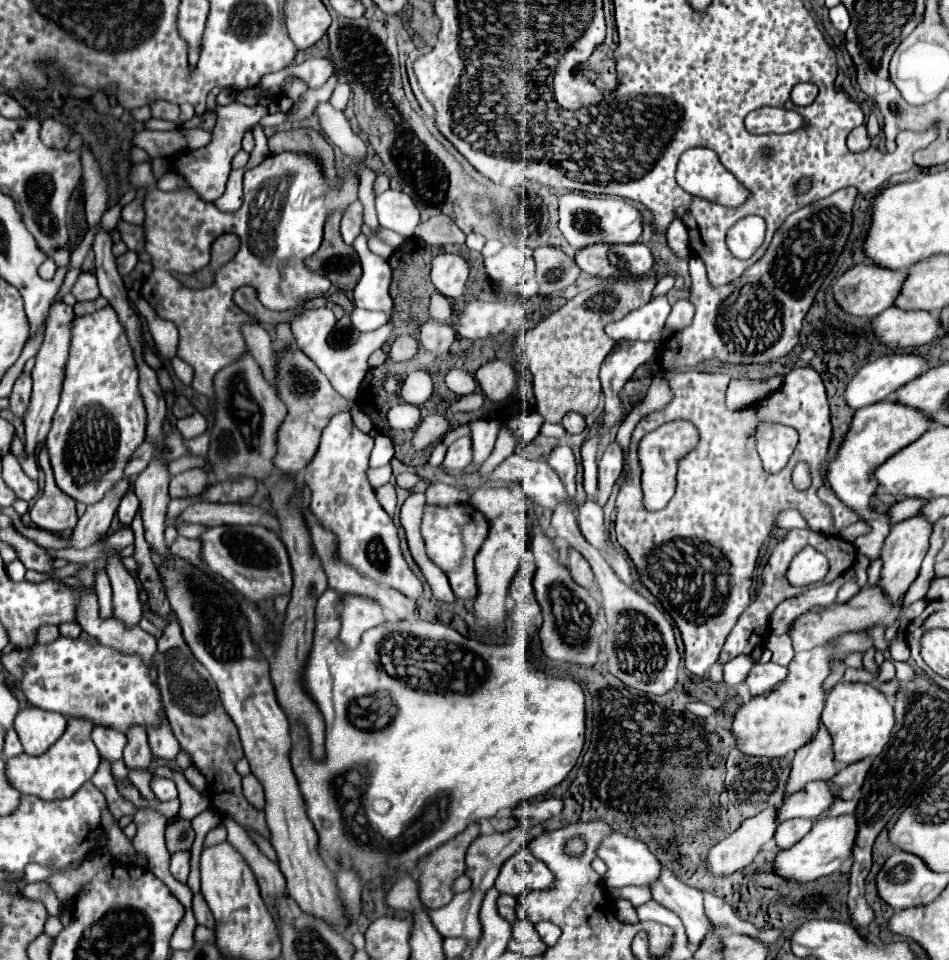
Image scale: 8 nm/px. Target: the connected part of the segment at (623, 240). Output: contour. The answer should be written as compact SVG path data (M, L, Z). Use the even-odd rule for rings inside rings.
M564 192L558 196L558 226L574 250L588 244L632 244L642 234L642 214L622 198L596 198L586 192Z

